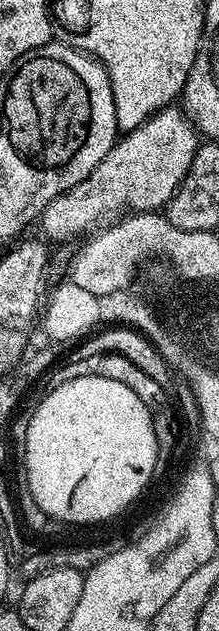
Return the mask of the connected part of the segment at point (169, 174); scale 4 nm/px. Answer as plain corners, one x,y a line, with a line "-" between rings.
180,105
167,106
158,114
152,114
142,126
118,137
111,152
99,160
95,172
91,172
87,180
79,180
75,188
55,196
55,200
47,204
39,217
40,233
50,243
65,242
108,214
157,212
168,207
186,172
194,169
198,145
197,128

